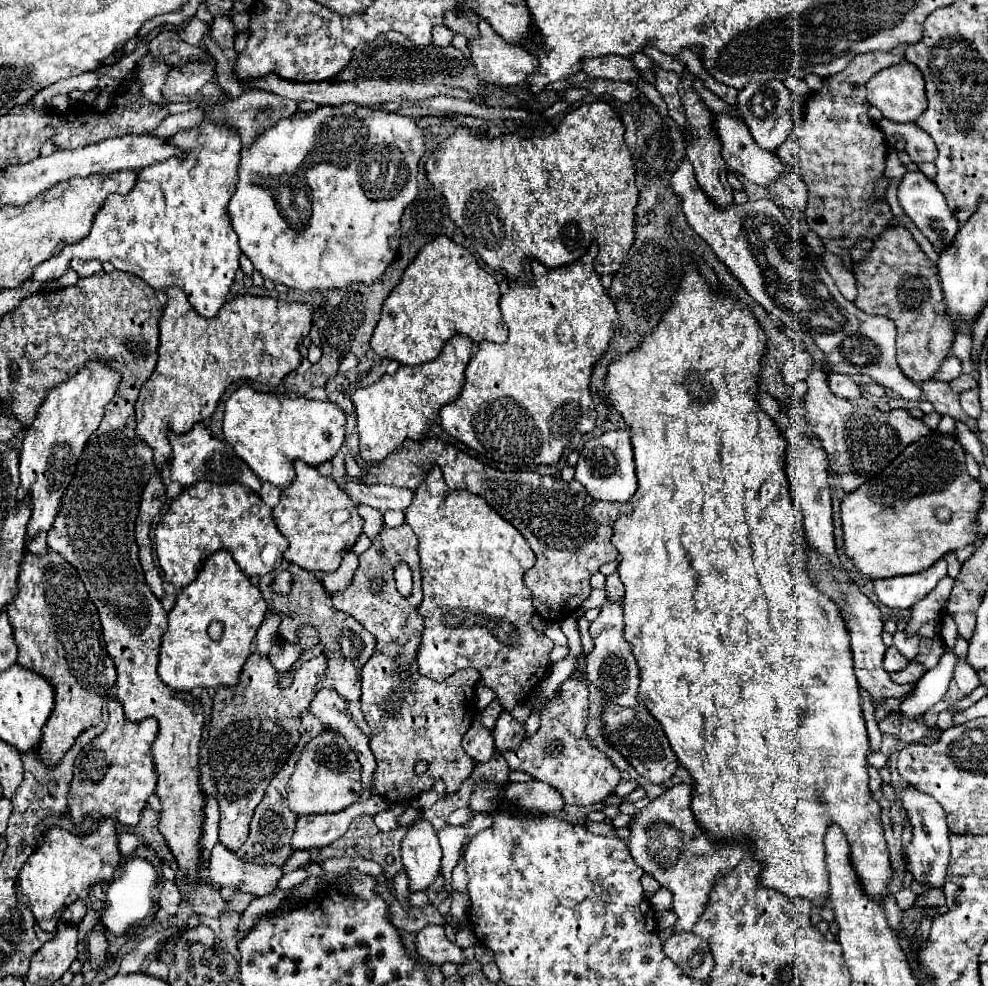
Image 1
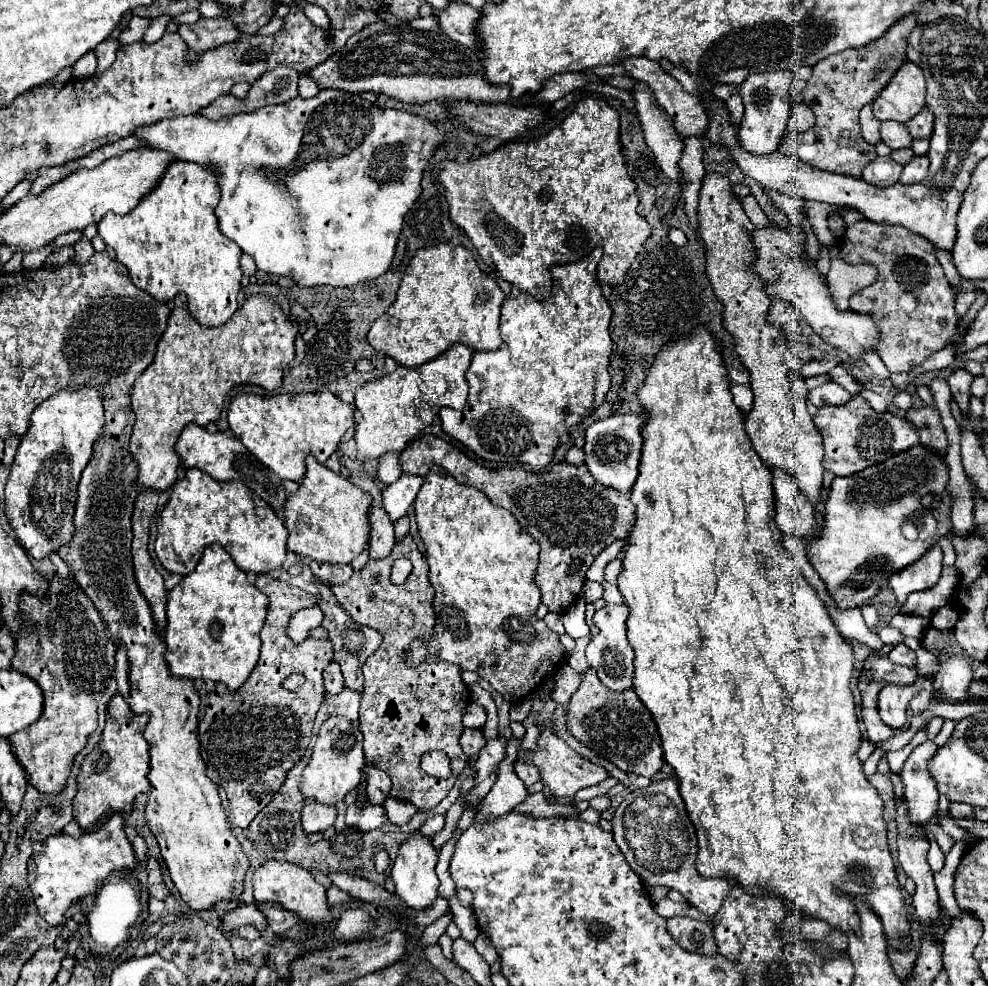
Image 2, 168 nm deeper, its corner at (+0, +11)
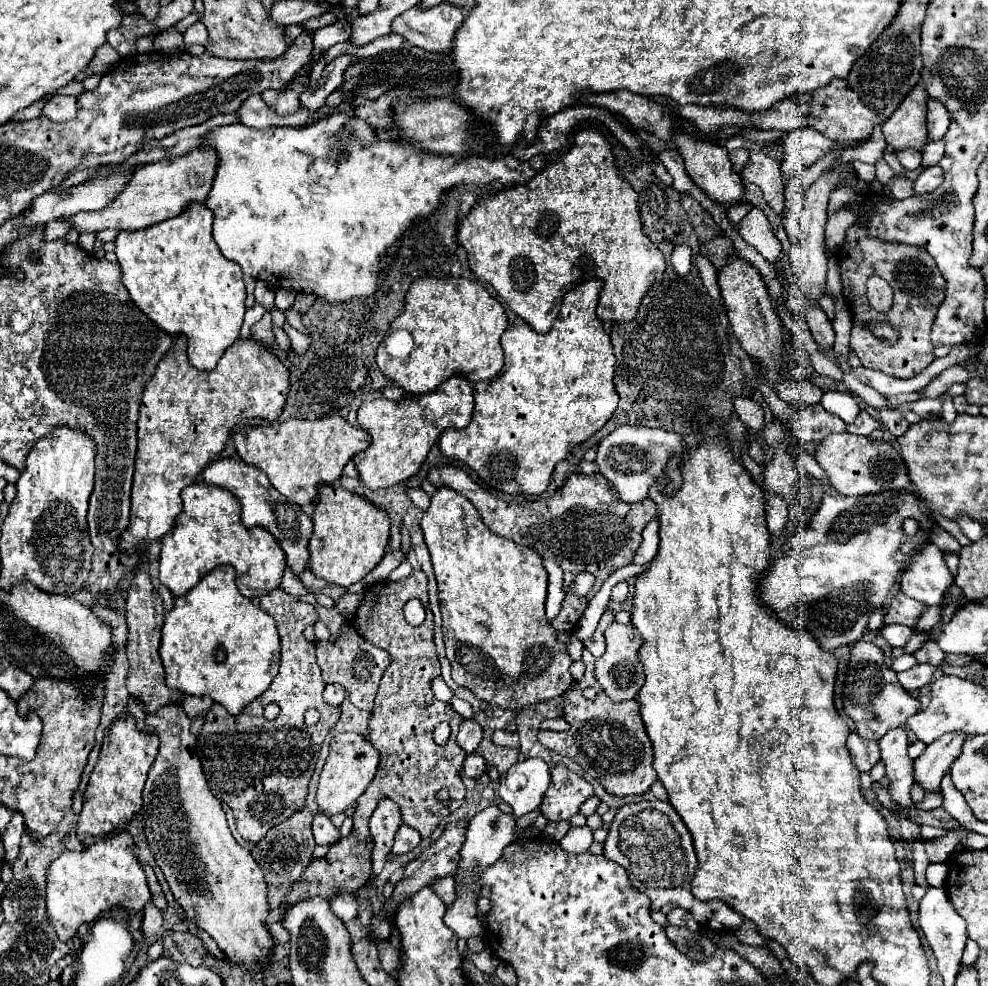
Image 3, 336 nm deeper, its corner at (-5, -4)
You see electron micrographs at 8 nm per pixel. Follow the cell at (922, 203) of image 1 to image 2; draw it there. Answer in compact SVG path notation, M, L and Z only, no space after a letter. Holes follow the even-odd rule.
M913 156L911 162L903 168L901 180L903 184L915 184L915 182L923 182L929 174L929 158L927 156Z

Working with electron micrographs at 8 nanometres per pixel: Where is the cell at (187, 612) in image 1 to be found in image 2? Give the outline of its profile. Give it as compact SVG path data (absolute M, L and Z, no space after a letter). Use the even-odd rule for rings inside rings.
M209 544L197 568L183 576L183 580L167 592L167 626L165 626L165 662L171 676L177 678L203 678L227 684L229 690L237 690L251 674L259 660L259 630L267 616L269 598L247 582L247 574L235 566L231 556L219 544Z

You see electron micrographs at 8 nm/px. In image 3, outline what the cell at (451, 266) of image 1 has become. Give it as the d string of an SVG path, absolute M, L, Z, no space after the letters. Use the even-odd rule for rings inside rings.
M418 279L412 283L408 295L406 295L406 309L400 317L396 317L390 325L388 333L378 347L376 363L384 377L392 379L396 385L400 385L406 393L412 395L424 395L444 379L450 379L454 375L466 377L468 383L488 381L500 373L504 367L502 361L502 347L500 347L500 335L508 327L508 317L504 307L482 287L478 281L470 279Z

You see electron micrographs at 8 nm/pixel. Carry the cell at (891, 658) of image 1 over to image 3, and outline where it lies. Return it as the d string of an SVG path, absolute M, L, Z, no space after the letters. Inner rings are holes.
M916 665L914 669L898 673L898 681L906 691L916 691L932 681L934 671L936 671L936 667L932 667L932 665Z

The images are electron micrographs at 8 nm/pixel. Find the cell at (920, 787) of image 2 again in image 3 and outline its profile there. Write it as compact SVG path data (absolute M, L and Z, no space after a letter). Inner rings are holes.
M942 735L940 739L932 741L926 751L914 761L914 781L926 793L940 793L940 781L950 771L952 763L958 759L962 751L964 735Z

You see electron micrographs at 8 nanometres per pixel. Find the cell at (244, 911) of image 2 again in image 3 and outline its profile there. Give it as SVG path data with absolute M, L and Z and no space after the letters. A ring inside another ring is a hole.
M270 923L268 929L270 929L270 933L274 935L276 943L288 943L288 941L290 941L290 935L288 935L288 931L282 927L282 923Z

